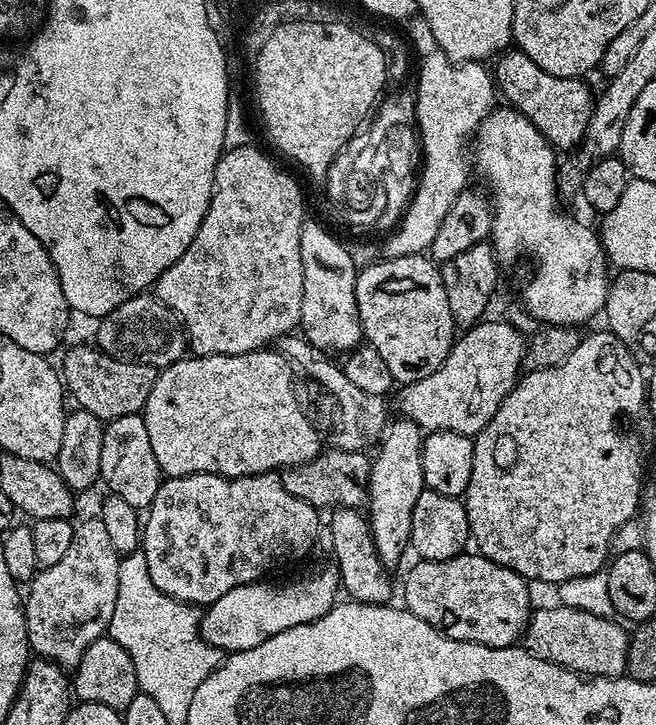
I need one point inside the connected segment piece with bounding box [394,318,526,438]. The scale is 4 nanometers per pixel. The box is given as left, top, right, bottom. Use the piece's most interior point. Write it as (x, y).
(464, 393)

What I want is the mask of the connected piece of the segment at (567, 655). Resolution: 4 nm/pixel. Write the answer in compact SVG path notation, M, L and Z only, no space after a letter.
M537 607L533 611L522 637L522 647L527 652L585 678L625 675L630 632L623 623L582 609L555 607Z

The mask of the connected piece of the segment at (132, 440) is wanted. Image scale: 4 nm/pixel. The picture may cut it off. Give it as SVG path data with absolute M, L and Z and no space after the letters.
M143 415L107 421L104 426L100 463L100 480L108 483L107 491L122 498L122 502L130 502L130 506L137 510L146 510L154 502L154 494L158 494L161 479L158 458L154 458L154 446L150 446L150 434L146 434Z

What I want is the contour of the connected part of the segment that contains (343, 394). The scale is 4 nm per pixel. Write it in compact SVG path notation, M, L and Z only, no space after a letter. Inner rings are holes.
M303 335L281 336L278 341L278 351L280 355L287 356L299 371L301 368L302 371L309 372L332 395L332 400L336 403L337 410L340 411L340 417L337 418L336 425L332 428L331 443L335 447L347 452L364 452L368 450L368 447L371 449L379 445L390 423L390 415L388 416L390 404L385 397L370 394L368 391L363 391L361 387L357 387L356 383L350 382L343 367L339 363L335 364L332 361L335 359L330 358L329 353L314 347L309 340L304 339Z

